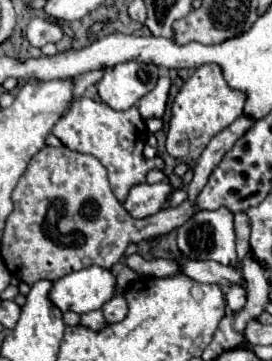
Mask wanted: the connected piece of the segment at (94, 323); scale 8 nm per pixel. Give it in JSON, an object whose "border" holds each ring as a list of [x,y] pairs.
{"border":[[[92,310],[88,314],[82,314],[80,324],[86,326],[86,328],[92,328],[92,330],[102,330],[106,326],[104,316],[102,316],[102,310]]]}

